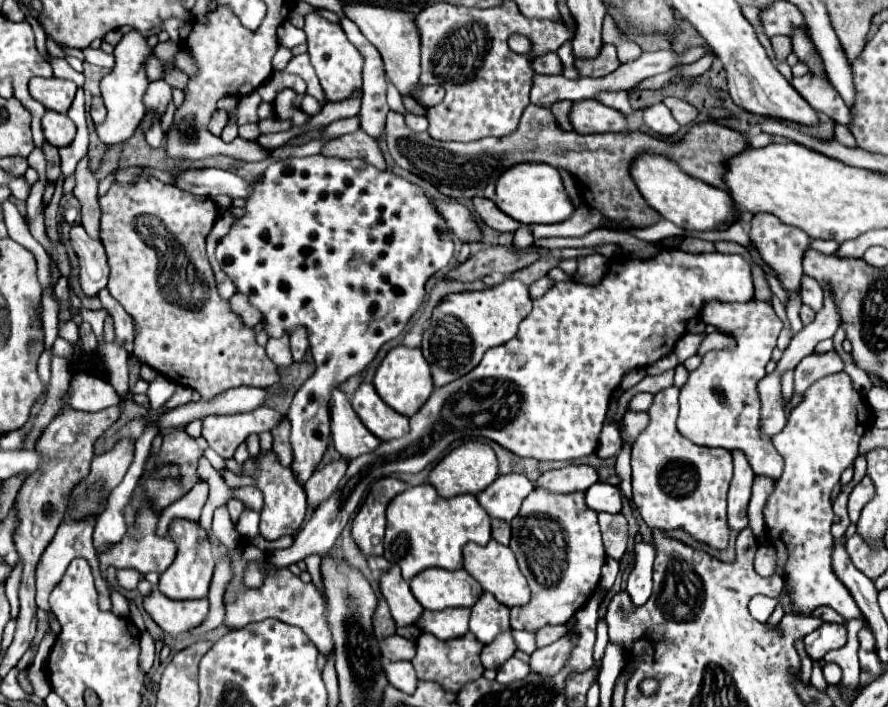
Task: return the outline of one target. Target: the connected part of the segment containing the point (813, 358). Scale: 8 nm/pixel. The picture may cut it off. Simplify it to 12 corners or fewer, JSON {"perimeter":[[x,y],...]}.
{"perimeter":[[813,352],[794,370],[794,390],[844,370],[839,355]]}

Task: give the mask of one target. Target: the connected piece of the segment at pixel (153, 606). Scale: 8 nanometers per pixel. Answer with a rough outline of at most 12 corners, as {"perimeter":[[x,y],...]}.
{"perimeter":[[154,588],[144,610],[164,632],[190,632],[208,600],[180,602]]}

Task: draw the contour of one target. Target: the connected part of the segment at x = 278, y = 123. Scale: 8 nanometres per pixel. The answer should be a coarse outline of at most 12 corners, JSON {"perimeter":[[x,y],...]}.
{"perimeter":[[260,120],[260,134],[286,132],[292,124],[286,120]]}

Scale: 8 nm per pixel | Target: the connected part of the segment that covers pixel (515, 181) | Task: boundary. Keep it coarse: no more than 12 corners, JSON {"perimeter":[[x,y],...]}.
{"perimeter":[[522,162],[496,180],[494,202],[520,224],[574,212],[558,170]]}

